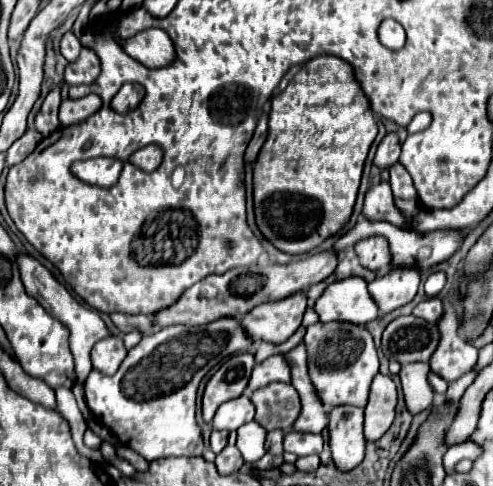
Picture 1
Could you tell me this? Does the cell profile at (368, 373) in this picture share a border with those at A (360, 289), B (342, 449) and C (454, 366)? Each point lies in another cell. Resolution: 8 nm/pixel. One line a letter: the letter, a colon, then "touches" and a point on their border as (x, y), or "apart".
A: touches (342, 321)
B: touches (347, 404)
C: apart

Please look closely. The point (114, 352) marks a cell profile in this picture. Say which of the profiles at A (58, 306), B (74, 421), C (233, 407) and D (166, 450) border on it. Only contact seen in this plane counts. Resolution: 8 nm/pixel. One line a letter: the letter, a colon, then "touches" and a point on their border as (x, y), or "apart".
A: touches (93, 346)
B: apart
C: apart
D: touches (114, 372)

